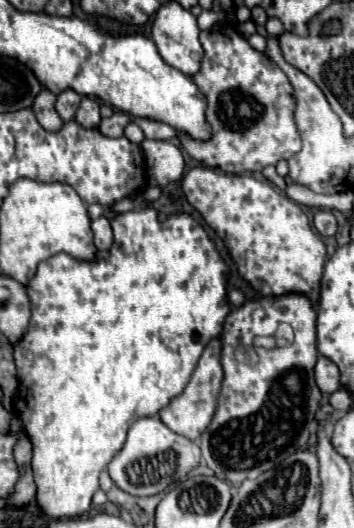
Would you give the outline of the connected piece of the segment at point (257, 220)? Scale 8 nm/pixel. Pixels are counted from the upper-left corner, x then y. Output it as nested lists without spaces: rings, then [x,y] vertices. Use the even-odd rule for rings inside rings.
[[[208,167],[190,169],[182,179],[182,189],[188,203],[224,239],[240,275],[260,295],[296,291],[318,301],[326,245],[310,229],[308,217],[296,201],[254,175],[224,175]]]

